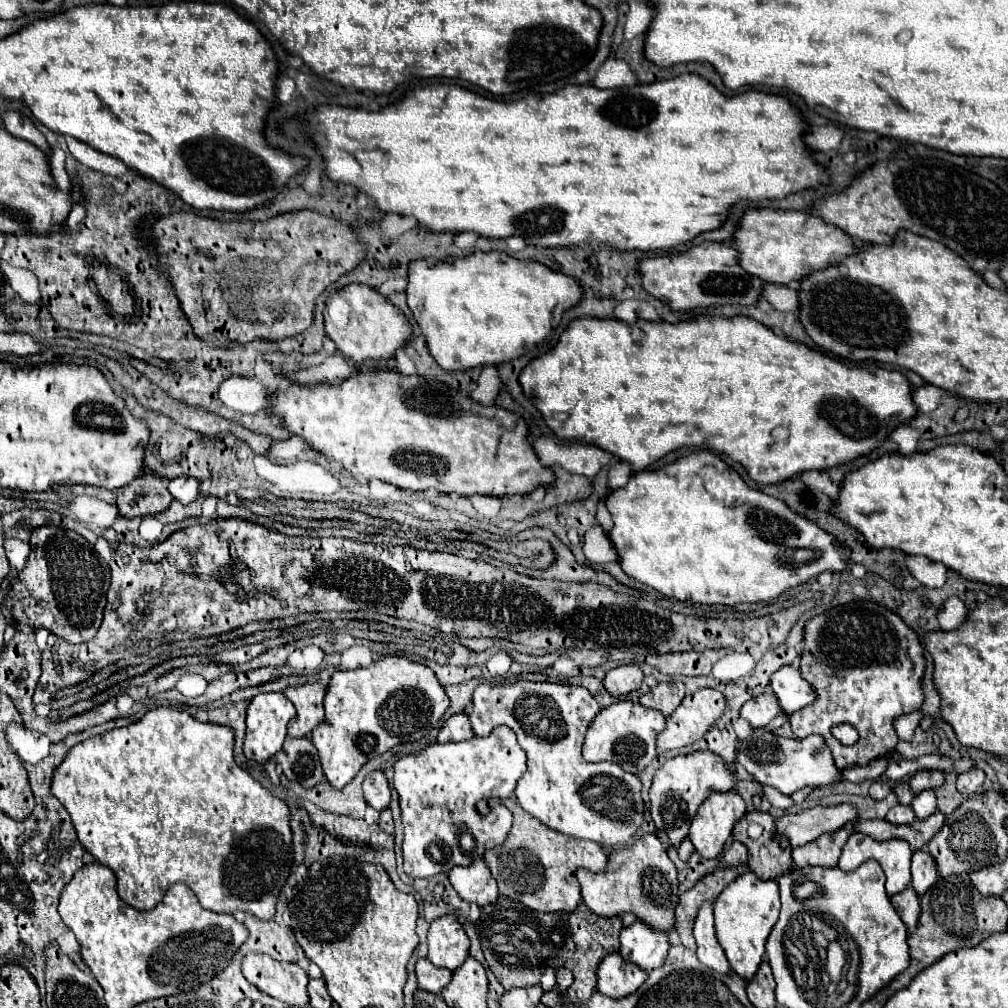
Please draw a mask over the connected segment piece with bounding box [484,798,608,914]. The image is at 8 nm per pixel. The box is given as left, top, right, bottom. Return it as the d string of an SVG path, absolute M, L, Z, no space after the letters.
M508 798L504 806L514 816L512 830L498 850L488 850L484 854L484 860L498 882L500 894L536 912L574 912L580 904L580 884L576 870L586 868L594 874L604 872L608 864L604 850L594 842L566 838L564 834L542 826L542 822L526 814L514 798Z

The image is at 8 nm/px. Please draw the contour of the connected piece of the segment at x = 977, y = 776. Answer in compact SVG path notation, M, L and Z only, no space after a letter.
M970 768L968 772L964 772L964 774L958 776L956 788L958 788L964 796L970 796L970 794L978 792L978 788L982 786L982 782L984 782L984 770L980 770L980 768Z

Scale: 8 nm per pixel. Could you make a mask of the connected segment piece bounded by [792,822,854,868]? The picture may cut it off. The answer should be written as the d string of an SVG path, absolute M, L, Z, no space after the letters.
M848 822L842 830L834 834L826 834L806 846L794 848L792 858L798 868L804 866L824 866L824 868L834 868L838 864L838 858L842 854L842 848L846 840L854 834L854 824Z

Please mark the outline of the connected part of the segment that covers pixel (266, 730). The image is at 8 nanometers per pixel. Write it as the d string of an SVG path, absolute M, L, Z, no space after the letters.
M270 692L270 694L260 694L256 696L250 706L248 706L248 716L246 716L246 740L244 740L244 754L252 762L268 762L274 758L278 750L282 750L282 744L286 740L286 730L288 722L294 720L296 708L294 704L280 692Z

